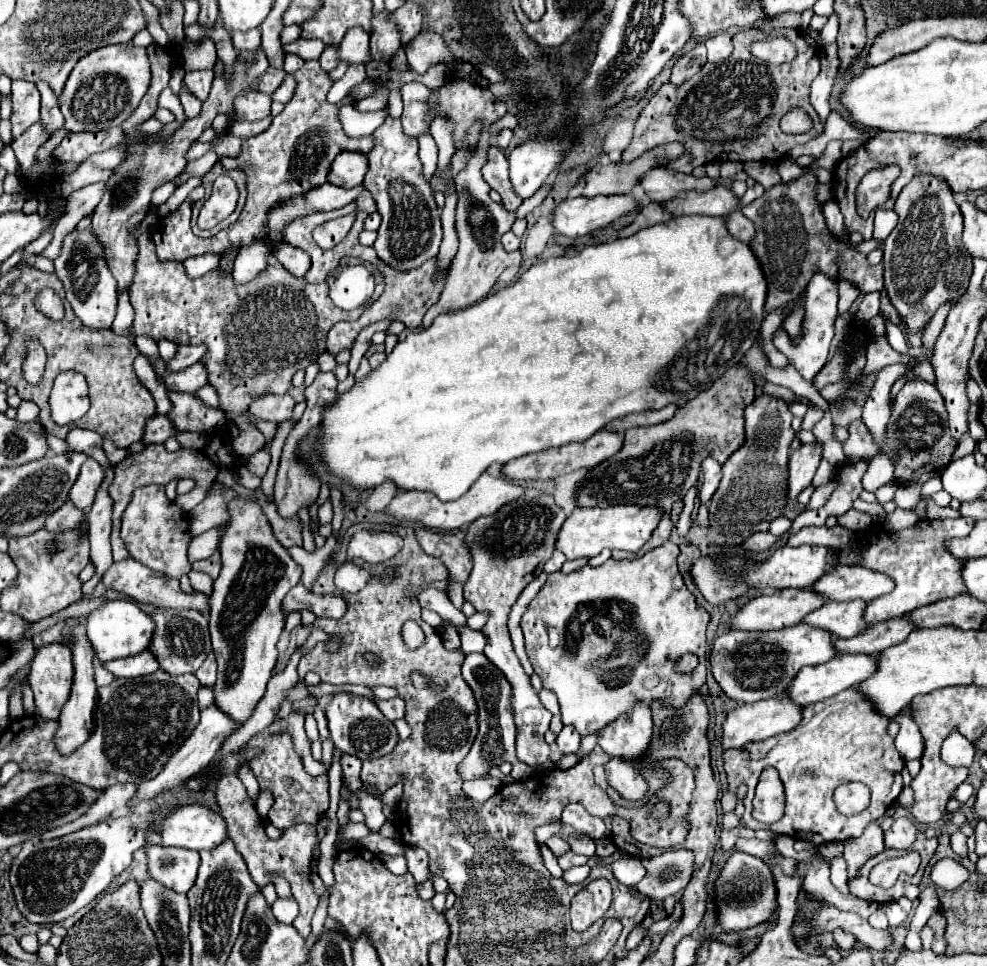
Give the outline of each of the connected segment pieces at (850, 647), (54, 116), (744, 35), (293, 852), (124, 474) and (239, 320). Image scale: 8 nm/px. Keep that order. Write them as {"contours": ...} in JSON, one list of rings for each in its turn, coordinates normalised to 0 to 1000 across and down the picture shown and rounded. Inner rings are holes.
{"contours":[[[[914,639],[902,641],[898,645],[888,645],[861,661],[847,661],[845,664],[847,678],[865,678],[865,676],[888,678],[902,668],[914,666],[922,657],[922,653],[926,653],[926,649]]],[[[39,84],[36,90],[43,98],[43,123],[41,125],[47,129],[47,134],[51,138],[55,138],[63,131],[63,117],[61,117],[61,111],[59,111],[59,100],[55,98],[55,94],[51,92],[49,86]]],[[[766,28],[762,30],[752,30],[748,34],[744,34],[742,45],[744,45],[744,53],[738,61],[734,61],[732,65],[715,65],[709,76],[705,76],[701,82],[697,82],[695,86],[691,86],[689,90],[683,92],[683,105],[679,109],[679,86],[669,90],[667,96],[659,102],[659,107],[650,113],[644,134],[642,134],[642,142],[638,146],[638,150],[634,152],[632,160],[630,160],[630,169],[640,169],[642,165],[646,165],[648,160],[652,160],[655,156],[661,156],[663,152],[675,150],[675,148],[691,148],[693,150],[693,158],[683,165],[673,169],[675,175],[683,175],[689,179],[701,179],[703,173],[707,171],[715,171],[721,167],[776,167],[776,169],[788,169],[796,163],[796,156],[800,156],[804,150],[809,148],[817,148],[825,142],[829,142],[833,138],[833,129],[829,125],[829,119],[825,115],[825,111],[821,109],[821,88],[823,84],[829,80],[831,76],[831,53],[823,51],[817,47],[813,34],[809,30],[784,30],[780,34],[780,38],[798,38],[802,40],[802,45],[809,49],[809,59],[802,65],[796,67],[778,67],[772,65],[768,61],[764,61],[760,57],[760,45],[766,42],[766,38],[774,40],[774,34]],[[800,113],[815,113],[823,125],[823,131],[813,138],[813,140],[798,140],[790,134],[790,123],[800,115]]],[[[229,802],[221,808],[219,827],[221,827],[221,833],[223,833],[225,846],[229,848],[231,864],[235,866],[235,871],[239,873],[239,879],[249,889],[251,902],[253,902],[255,910],[259,912],[259,916],[266,919],[275,914],[276,904],[282,904],[284,908],[288,908],[294,914],[296,927],[300,929],[300,933],[304,937],[304,947],[300,949],[296,958],[302,962],[304,968],[312,970],[314,968],[314,953],[316,953],[316,947],[322,939],[322,929],[320,929],[316,914],[314,914],[314,893],[316,893],[316,879],[318,879],[318,873],[320,873],[320,856],[318,854],[300,854],[300,856],[294,856],[288,862],[288,866],[276,871],[267,862],[265,848],[261,846],[257,831],[253,829],[249,815],[245,813],[241,802]]],[[[148,461],[142,469],[132,469],[128,471],[128,475],[124,475],[120,481],[116,481],[116,496],[113,502],[109,504],[109,510],[116,519],[116,531],[113,531],[113,575],[116,581],[124,581],[130,577],[130,570],[122,558],[122,535],[126,531],[126,527],[130,525],[136,506],[144,504],[144,502],[158,501],[168,503],[174,496],[197,496],[199,504],[195,510],[188,512],[180,512],[180,523],[186,525],[188,529],[193,529],[195,525],[199,525],[205,517],[209,506],[217,500],[221,492],[221,483],[217,479],[213,479],[213,475],[209,475],[209,471],[205,467],[198,465],[182,465],[178,468],[168,467],[166,461]]],[[[144,241],[140,254],[142,254],[142,262],[138,266],[138,285],[132,297],[132,314],[138,322],[138,330],[136,330],[138,347],[148,345],[156,351],[166,349],[176,353],[178,357],[209,357],[207,372],[203,374],[211,384],[211,396],[221,407],[223,413],[221,421],[227,428],[235,430],[239,442],[243,444],[243,450],[237,454],[237,467],[245,467],[245,471],[255,471],[263,467],[267,461],[267,450],[259,444],[259,440],[251,432],[247,432],[253,417],[261,409],[290,407],[296,388],[302,382],[310,382],[314,376],[320,374],[322,367],[330,363],[330,347],[334,339],[349,330],[361,332],[367,326],[367,320],[359,320],[359,322],[342,320],[336,314],[332,299],[328,301],[328,305],[322,305],[322,301],[310,301],[310,291],[306,287],[298,287],[292,278],[288,278],[286,272],[282,272],[276,262],[272,264],[270,278],[261,287],[257,287],[247,295],[239,295],[235,291],[235,285],[227,283],[227,278],[223,276],[199,289],[188,287],[183,271],[160,268],[152,241]]]]}

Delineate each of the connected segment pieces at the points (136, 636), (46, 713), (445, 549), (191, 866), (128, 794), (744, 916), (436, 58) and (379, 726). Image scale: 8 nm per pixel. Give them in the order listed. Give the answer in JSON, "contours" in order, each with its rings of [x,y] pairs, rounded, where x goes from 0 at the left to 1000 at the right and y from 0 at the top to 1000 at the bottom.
{"contours":[[[[120,620],[120,622],[109,622],[107,626],[95,630],[87,639],[87,653],[89,653],[89,661],[95,670],[97,680],[101,684],[113,684],[113,682],[122,682],[122,680],[148,674],[152,670],[156,645],[152,637],[148,637],[136,622]]],[[[47,666],[36,674],[26,705],[28,705],[28,709],[30,709],[32,717],[34,717],[36,736],[39,736],[41,742],[59,744],[59,740],[63,736],[63,730],[69,726],[69,719],[71,719],[73,699],[75,699],[73,674],[71,674],[71,670],[67,666]]],[[[421,548],[421,556],[432,575],[446,579],[456,597],[462,601],[472,601],[478,589],[478,577],[470,564],[470,552],[446,552],[434,548]]],[[[148,877],[150,904],[160,914],[176,920],[178,924],[190,924],[199,912],[203,885],[201,881],[188,881],[184,877]]],[[[120,811],[120,813],[116,813],[116,815],[109,815],[107,819],[101,821],[101,825],[99,825],[97,831],[89,837],[87,844],[83,844],[83,846],[77,848],[75,852],[63,854],[63,856],[59,856],[59,858],[50,858],[49,862],[41,864],[41,870],[61,867],[63,864],[69,864],[69,862],[79,860],[81,856],[99,852],[99,850],[111,846],[111,844],[113,844],[116,840],[120,840],[122,835],[128,835],[136,821],[138,821],[138,813],[136,813],[136,811]]],[[[744,881],[725,912],[725,937],[727,953],[734,962],[750,964],[774,955],[786,943],[786,918],[778,895],[768,887]]],[[[428,32],[428,34],[424,34],[424,38],[415,40],[415,45],[411,45],[409,51],[411,51],[413,69],[424,76],[432,76],[434,69],[438,69],[442,65],[452,65],[452,67],[462,65],[454,45],[444,34]]],[[[340,717],[336,719],[336,726],[330,732],[330,742],[332,742],[332,755],[334,755],[334,763],[338,771],[347,780],[365,784],[367,788],[389,784],[403,769],[403,759],[401,759],[399,748],[391,744],[389,738],[381,732],[381,728],[371,722],[361,722],[355,717]]]]}

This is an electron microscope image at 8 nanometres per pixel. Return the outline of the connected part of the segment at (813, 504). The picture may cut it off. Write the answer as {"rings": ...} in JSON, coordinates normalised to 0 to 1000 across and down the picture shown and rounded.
{"rings":[[[849,494],[847,496],[843,496],[843,498],[839,498],[837,502],[833,502],[833,504],[829,504],[827,508],[825,508],[825,512],[823,512],[823,517],[821,517],[821,521],[817,523],[819,527],[831,527],[839,517],[841,517],[841,512],[843,512],[843,508],[849,504]]]}

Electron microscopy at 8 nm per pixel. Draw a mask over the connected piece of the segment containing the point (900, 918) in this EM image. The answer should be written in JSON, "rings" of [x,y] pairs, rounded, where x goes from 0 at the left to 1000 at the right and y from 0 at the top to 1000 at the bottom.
{"rings":[[[908,934],[898,937],[897,945],[900,950],[901,957],[905,960],[912,959],[919,952],[919,946]]]}

